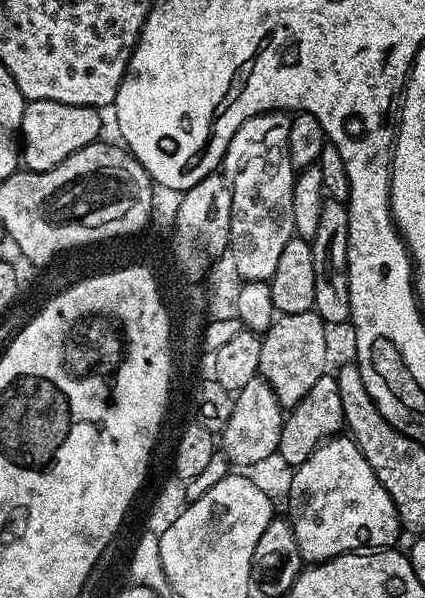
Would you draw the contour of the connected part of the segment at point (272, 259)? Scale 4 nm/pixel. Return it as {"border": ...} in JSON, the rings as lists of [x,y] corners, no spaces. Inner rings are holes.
{"border":[[[286,112],[258,113],[237,127],[223,156],[221,169],[229,175],[233,195],[229,248],[243,281],[270,282],[285,243],[295,236],[293,187],[297,170],[289,159],[290,126]]]}

